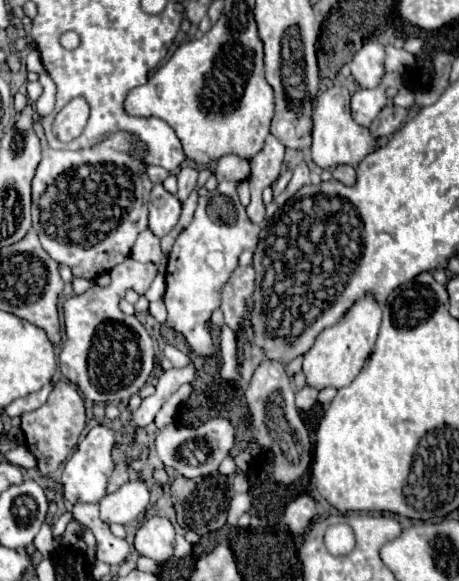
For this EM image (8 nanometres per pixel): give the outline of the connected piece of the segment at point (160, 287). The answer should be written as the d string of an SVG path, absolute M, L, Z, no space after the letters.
M156 276L156 280L152 282L150 290L148 290L148 300L158 300L162 298L166 292L166 282L164 282L164 276Z

